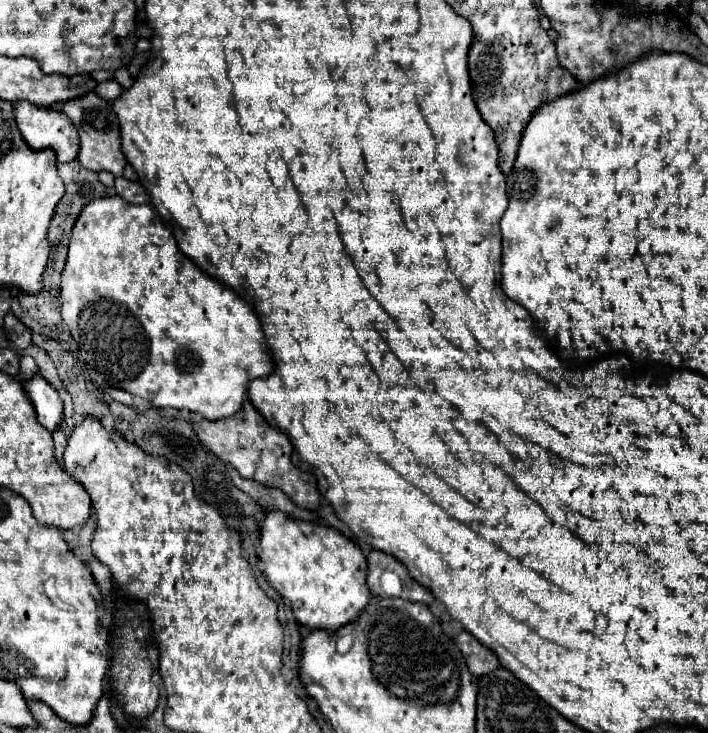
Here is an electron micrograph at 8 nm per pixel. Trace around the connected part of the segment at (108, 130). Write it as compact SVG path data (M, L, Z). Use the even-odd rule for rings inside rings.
M90 92L88 96L82 96L78 100L70 100L64 104L52 104L52 110L60 110L64 112L78 128L80 134L80 154L78 154L78 162L94 172L110 172L114 176L120 176L124 172L126 166L126 156L122 152L122 144L120 144L120 124L116 120L116 114L110 110L110 102L100 98L96 92Z

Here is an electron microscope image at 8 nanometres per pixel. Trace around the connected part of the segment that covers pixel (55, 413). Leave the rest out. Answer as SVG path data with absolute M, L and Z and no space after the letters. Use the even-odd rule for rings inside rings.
M36 376L28 382L24 382L24 388L26 388L26 392L36 408L38 422L48 432L54 432L56 428L60 428L62 420L64 420L64 412L62 412L64 406L62 406L58 392L42 376Z

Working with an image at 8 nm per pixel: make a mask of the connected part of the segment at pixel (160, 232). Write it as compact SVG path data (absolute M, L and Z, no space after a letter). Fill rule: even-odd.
M120 196L112 198L100 198L90 202L80 218L74 224L70 246L68 246L68 262L62 274L62 318L68 324L72 336L78 342L80 356L88 366L92 366L100 376L104 376L112 386L122 388L134 396L140 396L156 408L174 408L174 410L190 410L190 412L200 412L208 420L218 420L218 418L228 418L234 412L240 410L242 402L246 400L248 384L256 378L270 376L274 370L274 360L270 354L270 348L264 340L264 332L260 326L260 320L256 318L256 310L252 304L242 300L236 292L228 290L226 284L218 282L216 278L208 276L204 270L200 270L188 256L184 256L176 244L172 226L158 216L158 212L150 204L134 206L128 204Z

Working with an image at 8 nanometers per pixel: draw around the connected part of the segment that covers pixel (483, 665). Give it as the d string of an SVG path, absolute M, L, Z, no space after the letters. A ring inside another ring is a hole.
M462 632L460 636L454 638L454 642L460 648L460 652L464 654L468 670L474 676L486 676L488 672L494 672L500 666L496 654L490 648L486 648L484 644L480 644L470 632Z

